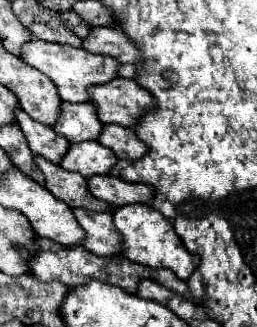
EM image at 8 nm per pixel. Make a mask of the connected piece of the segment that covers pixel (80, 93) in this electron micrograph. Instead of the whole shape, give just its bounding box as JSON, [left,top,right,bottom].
[22,40,118,102]

